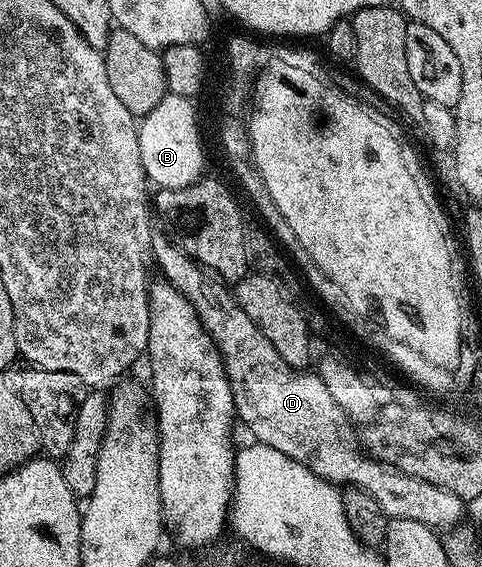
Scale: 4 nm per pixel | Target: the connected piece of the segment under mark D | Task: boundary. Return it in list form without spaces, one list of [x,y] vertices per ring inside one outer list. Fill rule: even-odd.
[[[159,230],[152,231],[150,255],[154,261],[156,258],[159,262],[167,283],[172,284],[191,303],[201,326],[210,334],[211,341],[217,346],[231,383],[236,417],[255,435],[252,437],[258,443],[273,446],[273,450],[281,450],[281,454],[293,458],[293,462],[301,462],[301,466],[313,470],[313,474],[317,474],[330,484],[365,490],[365,494],[372,496],[391,520],[412,520],[421,522],[426,528],[436,530],[450,530],[464,523],[465,501],[457,494],[433,486],[421,478],[413,478],[396,468],[388,468],[380,460],[368,456],[363,451],[356,433],[354,436],[347,429],[349,421],[346,414],[341,410],[341,406],[337,406],[337,402],[333,402],[329,389],[325,387],[325,382],[321,382],[319,375],[311,370],[289,366],[289,362],[285,362],[285,358],[277,354],[273,342],[269,342],[269,338],[265,338],[263,331],[255,325],[253,318],[245,314],[245,310],[235,300],[232,289],[208,272],[202,264],[192,259],[182,247],[180,248],[165,233]]]

